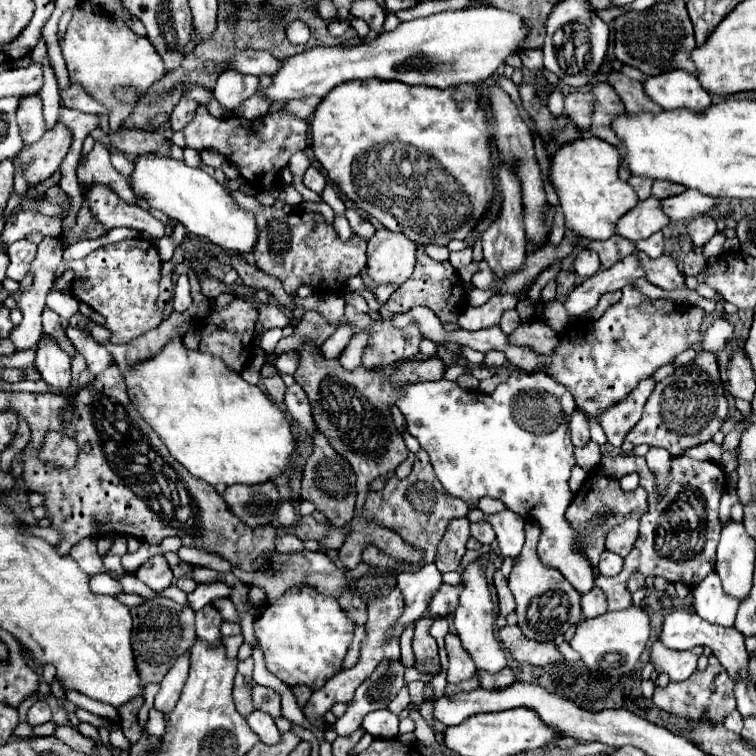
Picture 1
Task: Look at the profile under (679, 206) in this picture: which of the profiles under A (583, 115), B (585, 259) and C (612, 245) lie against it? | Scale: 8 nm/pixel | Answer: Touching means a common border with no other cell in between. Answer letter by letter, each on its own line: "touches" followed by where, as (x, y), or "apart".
A: apart
B: apart
C: apart

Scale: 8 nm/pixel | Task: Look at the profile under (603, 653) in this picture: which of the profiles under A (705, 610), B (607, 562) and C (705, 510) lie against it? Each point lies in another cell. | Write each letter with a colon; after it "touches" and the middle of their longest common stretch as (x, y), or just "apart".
A: apart
B: apart
C: touches (620, 609)

